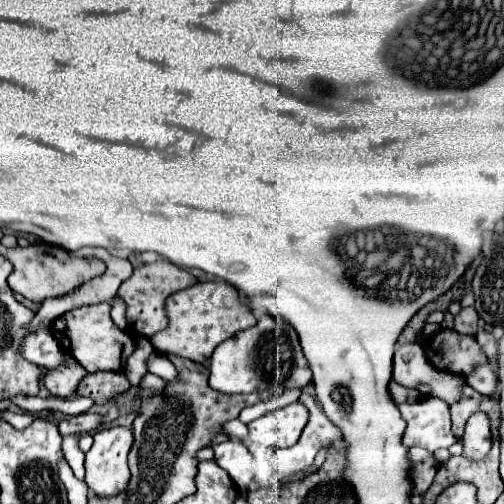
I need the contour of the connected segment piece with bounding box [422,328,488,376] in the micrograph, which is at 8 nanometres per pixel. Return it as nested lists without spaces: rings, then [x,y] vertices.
[[[450,328],[442,330],[440,336],[444,342],[440,344],[438,352],[436,352],[436,334],[434,334],[434,352],[432,352],[432,336],[422,344],[432,366],[464,376],[470,374],[474,366],[488,362],[488,356],[480,350],[480,344],[476,342],[474,336],[460,334]]]

